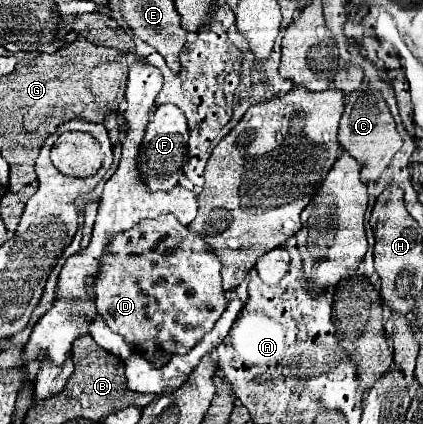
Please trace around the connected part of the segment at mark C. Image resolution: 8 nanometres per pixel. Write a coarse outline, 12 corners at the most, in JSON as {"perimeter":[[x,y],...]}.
{"perimeter":[[379,91],[345,97],[339,145],[375,183],[403,145]]}

